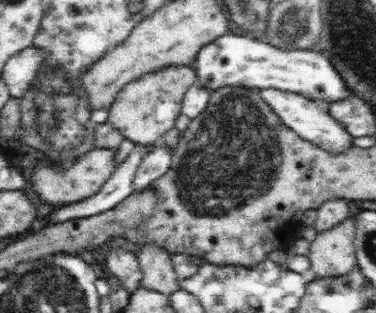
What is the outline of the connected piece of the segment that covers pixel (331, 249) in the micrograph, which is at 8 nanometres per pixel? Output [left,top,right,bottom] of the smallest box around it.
[308,209,358,278]

